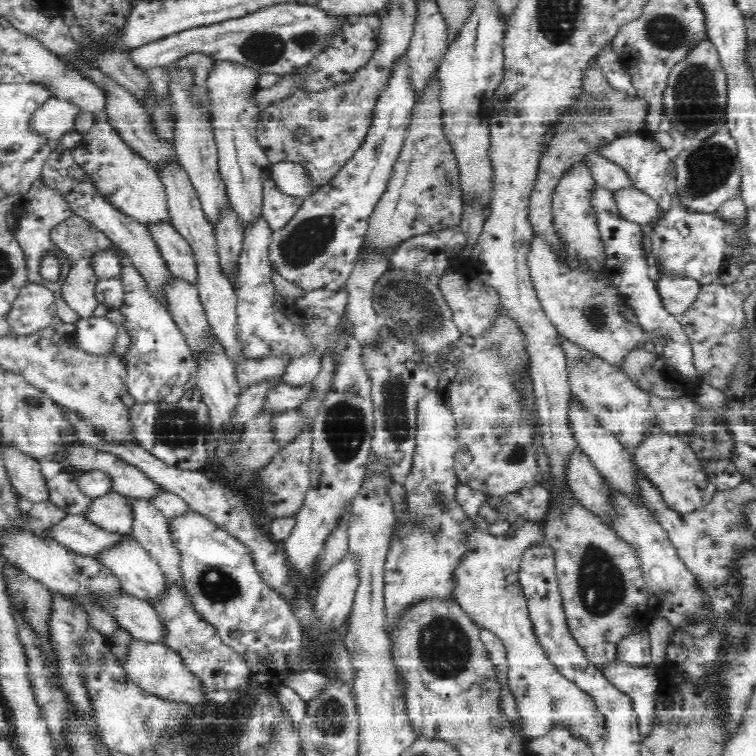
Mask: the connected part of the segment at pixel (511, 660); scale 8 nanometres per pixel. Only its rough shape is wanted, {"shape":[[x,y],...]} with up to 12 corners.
{"shape":[[540,521],[478,529],[457,602],[504,643],[525,734],[567,724],[591,744],[606,719],[538,642],[519,579]]}

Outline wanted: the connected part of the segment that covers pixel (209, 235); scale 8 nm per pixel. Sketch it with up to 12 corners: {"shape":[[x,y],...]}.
{"shape":[[172,154],[156,167],[166,213],[186,237],[208,324],[238,363],[236,293],[214,229]]}

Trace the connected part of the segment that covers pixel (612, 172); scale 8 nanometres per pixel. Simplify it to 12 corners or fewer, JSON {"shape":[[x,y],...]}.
{"shape":[[598,153],[586,156],[594,179],[615,193],[636,189],[634,178],[620,164]]}

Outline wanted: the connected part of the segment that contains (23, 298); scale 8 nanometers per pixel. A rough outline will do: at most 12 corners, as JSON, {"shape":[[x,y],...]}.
{"shape":[[26,280],[4,314],[11,334],[58,318],[56,293]]}

